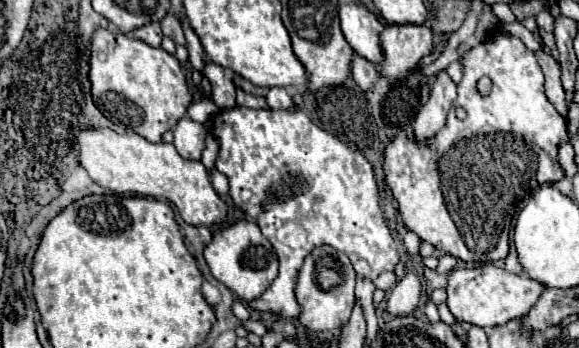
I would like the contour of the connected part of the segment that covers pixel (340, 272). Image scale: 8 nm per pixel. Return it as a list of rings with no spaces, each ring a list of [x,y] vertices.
[[[320,246],[318,250],[312,250],[310,256],[304,260],[304,266],[300,268],[294,288],[296,300],[300,304],[298,324],[312,332],[342,328],[350,320],[354,308],[354,278],[354,268],[344,254],[338,254],[338,250],[330,246]]]

